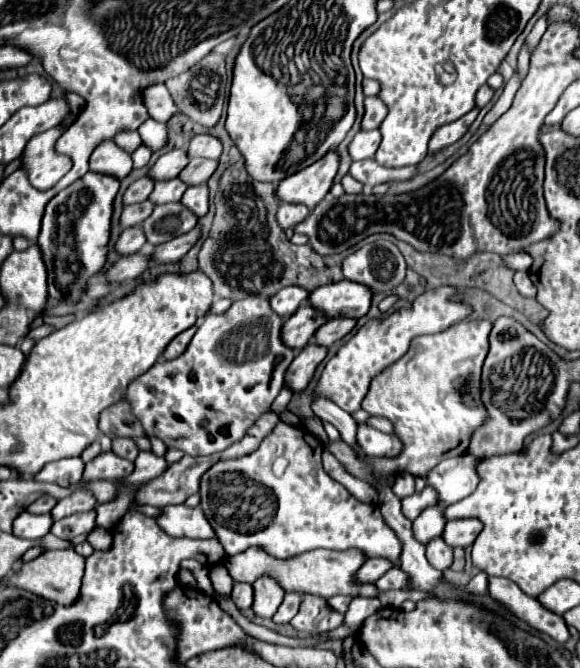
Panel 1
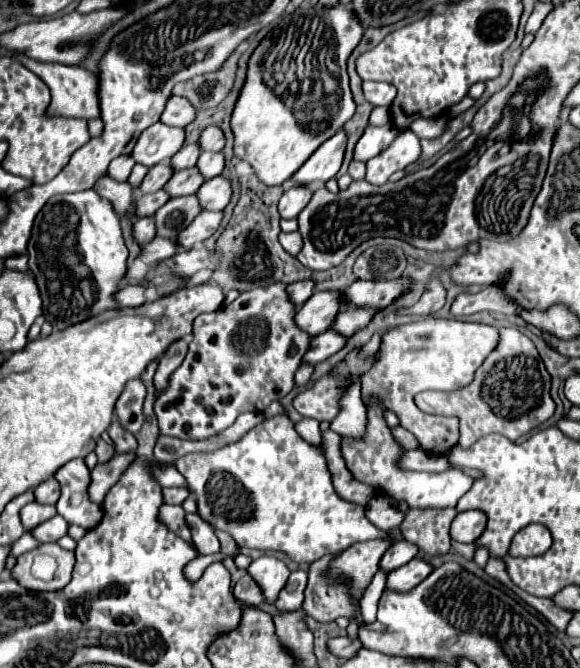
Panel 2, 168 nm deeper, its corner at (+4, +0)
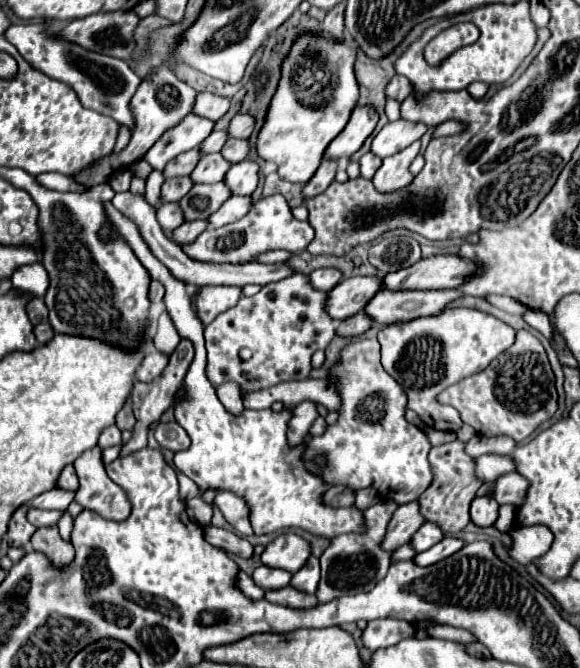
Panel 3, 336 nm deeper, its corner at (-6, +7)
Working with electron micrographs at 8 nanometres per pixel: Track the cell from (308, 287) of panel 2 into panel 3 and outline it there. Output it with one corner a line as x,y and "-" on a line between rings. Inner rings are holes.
321,268
321,270
315,270
309,274
309,280
311,280
311,286
315,290
321,290
321,292
329,292
339,280
341,280
341,274
339,270
335,268

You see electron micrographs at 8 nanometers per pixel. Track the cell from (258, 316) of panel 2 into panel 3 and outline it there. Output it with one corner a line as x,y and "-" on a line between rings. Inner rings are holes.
303,274
265,284
255,296
241,296
233,308
205,326
209,382
217,388
225,380
235,380
241,394
247,394
285,380
305,380
313,352
325,350
335,336
335,322
323,310
325,298
327,294
315,290
-
243,350
251,356
243,358

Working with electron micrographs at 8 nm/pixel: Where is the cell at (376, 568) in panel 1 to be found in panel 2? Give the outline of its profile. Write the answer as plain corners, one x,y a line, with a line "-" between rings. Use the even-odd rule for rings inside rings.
403,539
403,541
395,541
395,543
389,547
389,551
383,555
379,567
381,567
383,571
393,571
393,569
405,565
407,561
415,559
417,555
419,555
417,545
405,541
405,539

